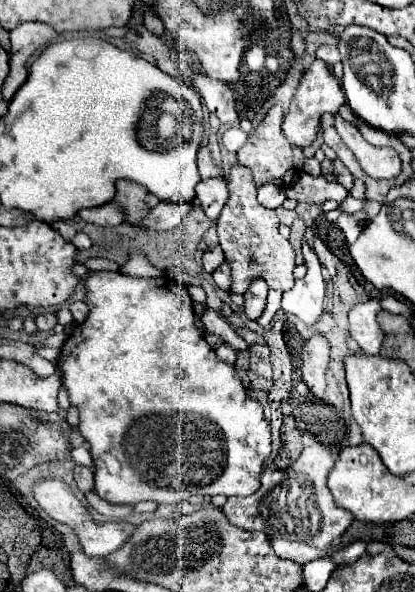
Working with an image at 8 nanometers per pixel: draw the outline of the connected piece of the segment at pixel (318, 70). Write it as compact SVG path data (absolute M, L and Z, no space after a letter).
M315 60L309 70L303 74L297 90L295 90L295 96L291 100L291 106L289 106L289 112L285 114L283 118L283 124L281 124L281 130L283 130L283 136L287 138L287 142L291 146L299 146L299 148L305 148L305 146L311 146L315 136L317 136L317 130L319 130L319 120L325 112L335 112L339 110L339 106L345 104L345 96L343 96L343 88L339 84L339 80L331 74L331 70L327 68L325 62L321 60Z

